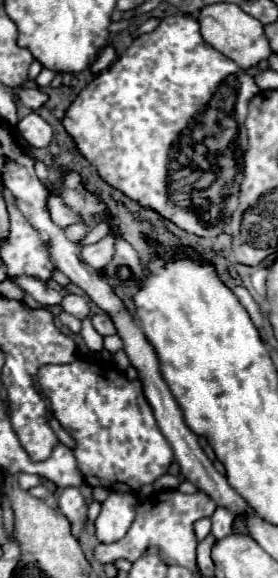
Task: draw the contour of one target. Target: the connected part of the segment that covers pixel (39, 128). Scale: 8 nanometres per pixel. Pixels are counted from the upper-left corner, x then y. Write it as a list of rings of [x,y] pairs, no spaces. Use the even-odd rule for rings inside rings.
[[[32,112],[24,120],[20,120],[16,128],[28,140],[28,144],[34,148],[46,148],[52,140],[50,124],[36,112]]]

